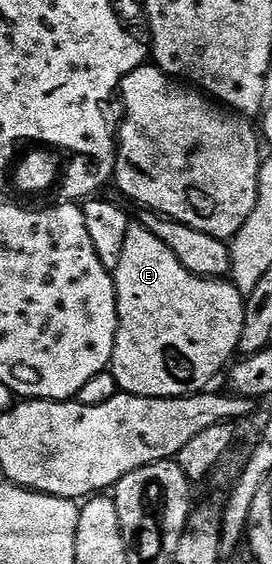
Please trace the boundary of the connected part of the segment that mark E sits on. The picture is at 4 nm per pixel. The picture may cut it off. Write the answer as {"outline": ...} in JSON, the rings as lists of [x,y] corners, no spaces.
{"outline":[[[141,226],[127,227],[124,246],[116,257],[116,263],[118,263],[118,269],[115,267],[112,275],[114,289],[118,295],[118,333],[114,339],[114,349],[108,371],[118,384],[119,389],[127,392],[129,396],[147,396],[148,398],[192,396],[209,389],[211,387],[210,379],[221,370],[222,363],[229,358],[231,353],[235,353],[238,345],[238,339],[242,332],[242,320],[245,318],[246,312],[246,300],[243,293],[239,292],[233,283],[227,282],[225,279],[205,280],[202,276],[184,270],[184,266],[180,266],[176,254],[172,254],[172,250],[168,250],[168,246],[164,246],[164,242],[160,242],[160,238],[156,238],[147,228]]]}

